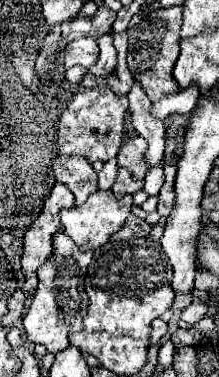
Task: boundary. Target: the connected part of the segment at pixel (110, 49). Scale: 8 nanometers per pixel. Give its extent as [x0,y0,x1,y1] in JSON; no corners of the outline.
[88,36,117,78]

